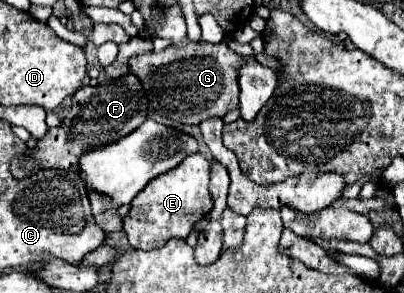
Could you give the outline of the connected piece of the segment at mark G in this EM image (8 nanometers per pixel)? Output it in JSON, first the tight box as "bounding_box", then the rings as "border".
{"bounding_box":[129,39,241,125],"border":[[[185,39],[163,51],[149,51],[129,59],[129,73],[139,77],[149,105],[155,113],[165,115],[181,125],[199,125],[205,119],[225,117],[239,107],[237,71],[241,55],[231,51],[227,43],[207,43]]]}

